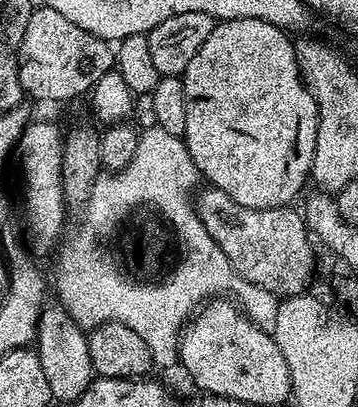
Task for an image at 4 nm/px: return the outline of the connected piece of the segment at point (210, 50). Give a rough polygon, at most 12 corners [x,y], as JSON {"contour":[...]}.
{"contour":[[219,21],[180,77],[199,175],[244,208],[311,177],[291,35]]}

